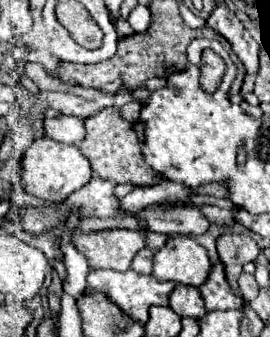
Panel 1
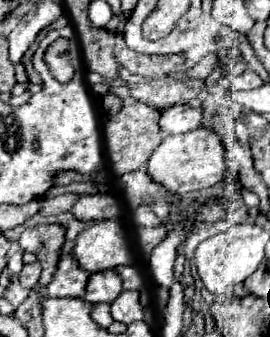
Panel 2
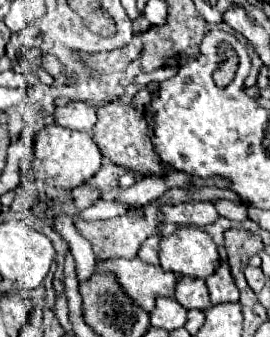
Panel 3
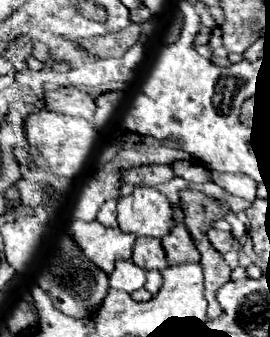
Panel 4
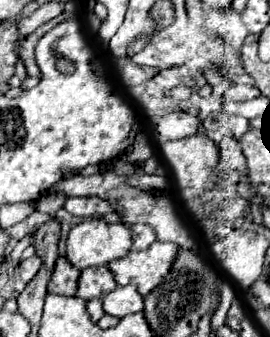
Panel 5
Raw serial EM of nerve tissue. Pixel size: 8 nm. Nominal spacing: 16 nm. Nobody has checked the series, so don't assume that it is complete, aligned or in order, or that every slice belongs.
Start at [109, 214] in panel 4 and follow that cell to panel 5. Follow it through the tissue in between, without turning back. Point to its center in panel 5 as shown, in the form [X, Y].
[144, 236]

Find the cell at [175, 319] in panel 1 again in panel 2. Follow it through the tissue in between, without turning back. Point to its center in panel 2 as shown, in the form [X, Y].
[127, 309]

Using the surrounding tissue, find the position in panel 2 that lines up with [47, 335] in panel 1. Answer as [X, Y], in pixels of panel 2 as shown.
[196, 327]

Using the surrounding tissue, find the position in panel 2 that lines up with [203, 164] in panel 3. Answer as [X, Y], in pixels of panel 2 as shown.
[85, 160]

